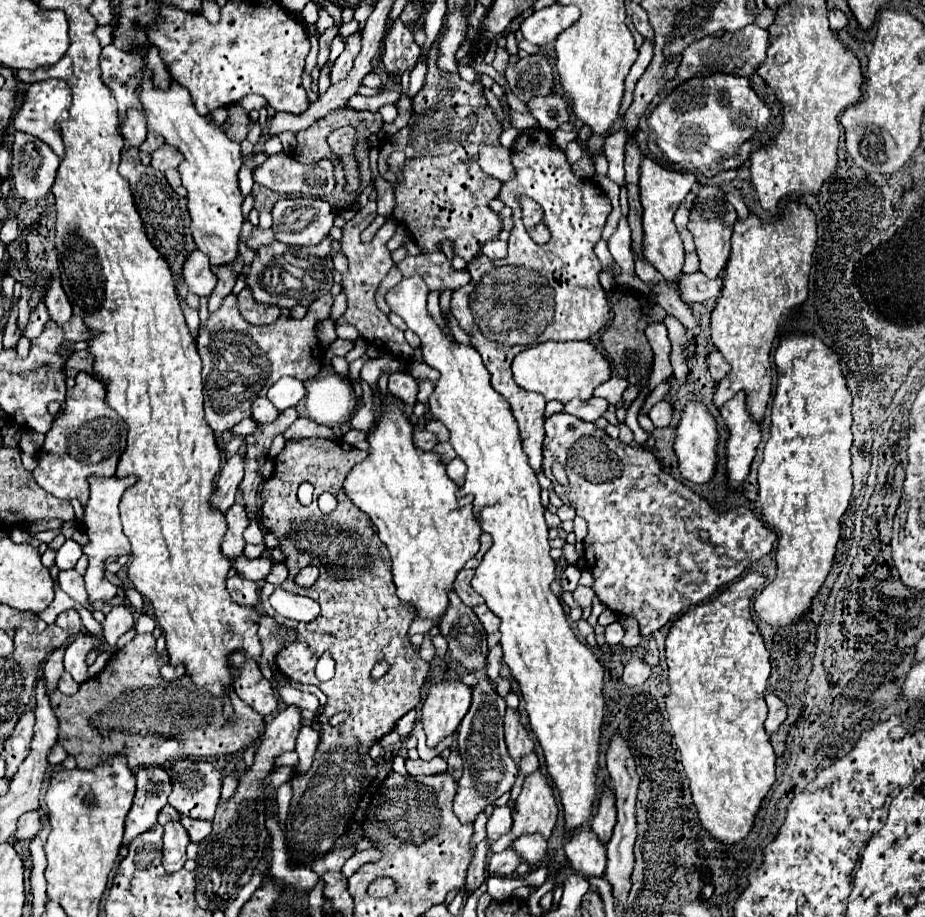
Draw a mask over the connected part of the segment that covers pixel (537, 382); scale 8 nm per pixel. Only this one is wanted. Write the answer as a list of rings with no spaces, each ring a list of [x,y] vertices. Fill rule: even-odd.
[[[564,341],[564,343],[540,343],[536,347],[520,351],[512,361],[514,381],[526,389],[544,395],[546,401],[562,401],[570,399],[590,399],[592,391],[610,379],[610,365],[606,363],[606,355],[592,347],[588,341]]]

